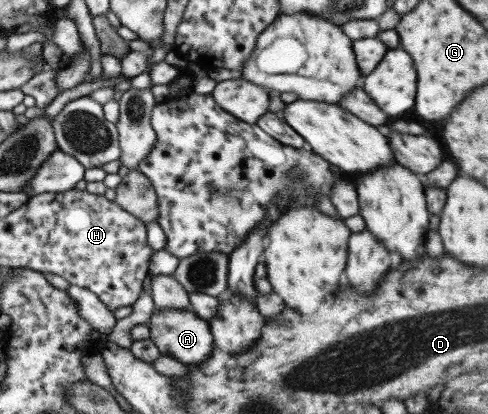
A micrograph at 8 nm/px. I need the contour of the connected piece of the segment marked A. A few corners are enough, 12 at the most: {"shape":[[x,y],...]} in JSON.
{"shape":[[158,310],[147,326],[161,354],[189,367],[214,348],[192,310]]}

